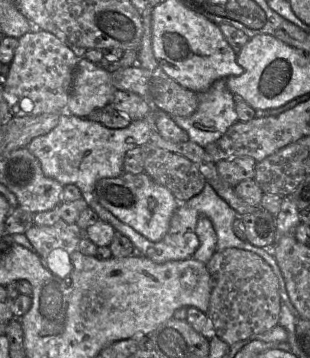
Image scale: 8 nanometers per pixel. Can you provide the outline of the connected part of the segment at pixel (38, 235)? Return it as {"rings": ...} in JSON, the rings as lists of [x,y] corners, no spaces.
{"rings":[[[62,219],[52,226],[30,227],[24,234],[47,267],[47,256],[54,249],[63,249],[68,254],[77,251],[82,238],[82,230],[76,224],[68,224]]]}

